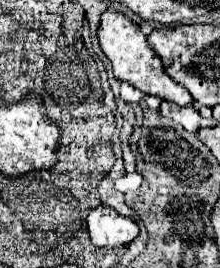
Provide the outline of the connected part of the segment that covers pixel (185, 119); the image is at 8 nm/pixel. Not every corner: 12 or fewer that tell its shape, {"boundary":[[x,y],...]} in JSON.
{"boundary":[[163,101],[163,117],[177,121],[193,135],[201,129],[201,115],[193,107]]}

